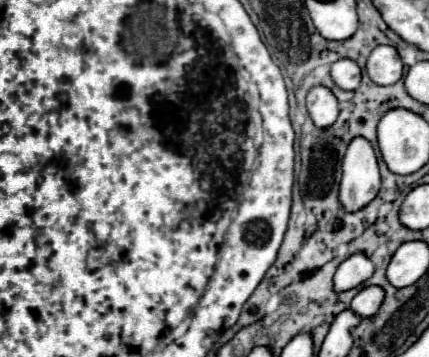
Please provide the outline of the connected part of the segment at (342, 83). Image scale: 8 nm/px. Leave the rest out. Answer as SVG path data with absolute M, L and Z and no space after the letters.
M340 59L332 63L332 79L340 89L354 91L360 85L360 77L362 77L362 71L356 65L356 61Z

